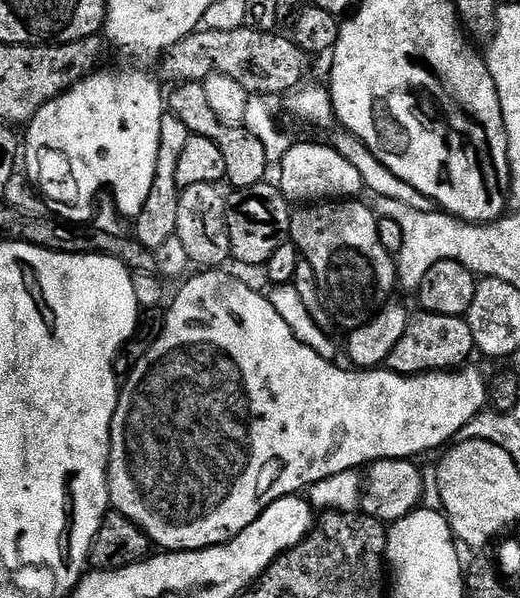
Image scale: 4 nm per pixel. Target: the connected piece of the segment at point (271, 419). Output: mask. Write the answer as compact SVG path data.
M207 268L202 272L195 272L195 275L192 273L182 283L184 286L180 288L179 295L172 300L171 307L170 302L166 307L163 330L157 340L151 345L149 352L145 352L145 356L141 356L141 360L130 367L131 375L127 382L125 378L122 383L117 412L113 412L107 469L111 506L144 530L156 547L167 552L204 550L210 546L220 546L222 542L230 542L245 528L249 528L249 524L253 524L253 520L257 520L261 512L269 508L269 504L298 495L314 482L337 476L346 470L359 470L382 458L418 459L418 454L435 450L438 446L446 447L452 440L458 439L465 424L484 413L489 378L472 364L454 370L432 370L429 374L395 374L386 368L342 370L341 367L334 366L336 363L332 359L321 357L291 331L291 326L281 320L277 308L273 308L266 293L258 294L249 283L242 282L225 271L223 268Z

